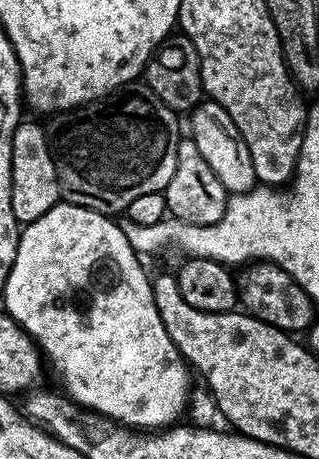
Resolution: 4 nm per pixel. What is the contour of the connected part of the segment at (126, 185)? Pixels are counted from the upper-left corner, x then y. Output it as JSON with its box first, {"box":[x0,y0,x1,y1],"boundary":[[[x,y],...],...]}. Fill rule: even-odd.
{"box":[56,89,182,217],"boundary":[[[124,89],[119,93],[105,95],[103,99],[85,106],[82,113],[73,114],[73,119],[61,129],[56,172],[60,174],[62,195],[67,202],[116,217],[127,212],[130,203],[142,194],[163,192],[170,185],[170,177],[174,177],[176,168],[178,145],[182,138],[180,127],[176,124],[177,112],[167,107],[152,91],[132,90]]]}

